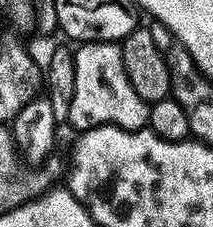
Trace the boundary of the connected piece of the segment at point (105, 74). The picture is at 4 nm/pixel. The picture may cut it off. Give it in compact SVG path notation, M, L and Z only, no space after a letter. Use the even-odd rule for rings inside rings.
M84 42L74 50L75 63L75 91L68 109L68 124L74 126L76 132L82 133L95 126L115 125L125 130L144 129L149 122L150 104L141 99L131 87L129 76L126 73L125 60L122 51L116 42Z

